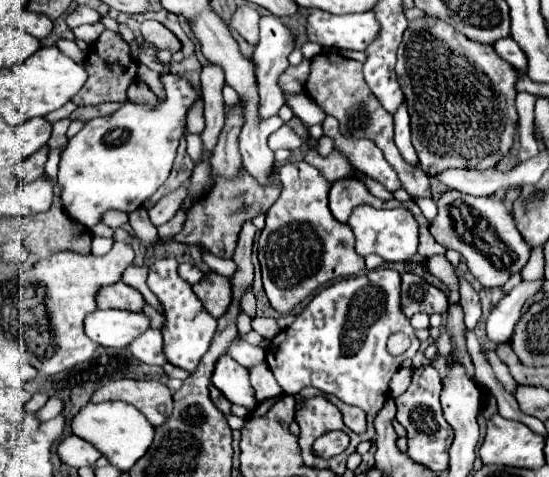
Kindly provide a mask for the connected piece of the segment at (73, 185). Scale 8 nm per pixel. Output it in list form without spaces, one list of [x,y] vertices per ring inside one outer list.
[[[163,74],[165,98],[155,106],[147,102],[123,102],[111,118],[87,122],[61,154],[57,184],[63,188],[67,214],[87,228],[93,228],[107,210],[133,212],[169,178],[175,150],[185,130],[189,108],[201,100],[201,92],[183,76]]]

